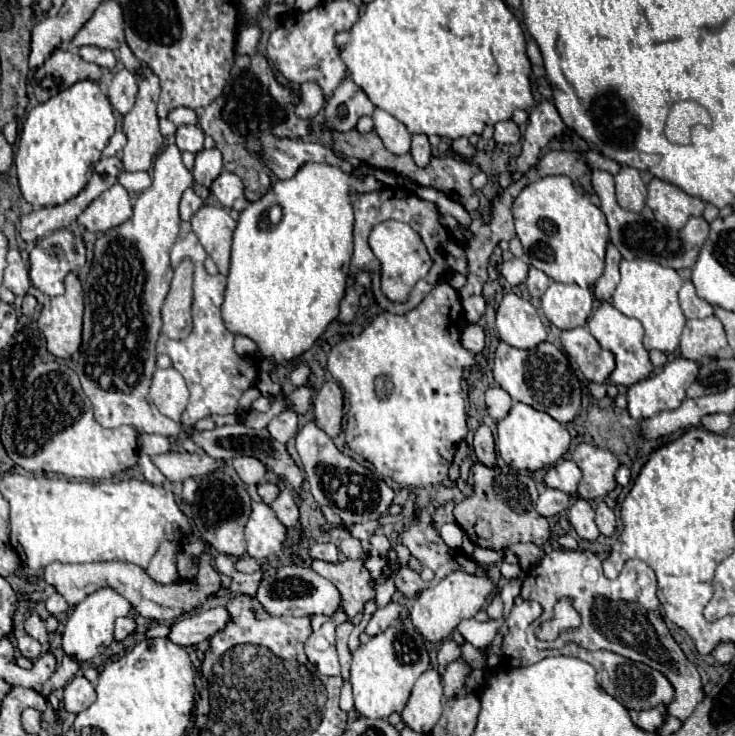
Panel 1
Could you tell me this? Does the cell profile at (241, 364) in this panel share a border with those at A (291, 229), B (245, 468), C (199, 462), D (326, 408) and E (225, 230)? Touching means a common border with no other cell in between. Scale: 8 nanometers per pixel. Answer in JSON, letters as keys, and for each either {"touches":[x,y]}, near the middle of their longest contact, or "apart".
{"A":{"touches":[221,310]},"B":"apart","C":"apart","D":"apart","E":{"touches":[195,236]}}

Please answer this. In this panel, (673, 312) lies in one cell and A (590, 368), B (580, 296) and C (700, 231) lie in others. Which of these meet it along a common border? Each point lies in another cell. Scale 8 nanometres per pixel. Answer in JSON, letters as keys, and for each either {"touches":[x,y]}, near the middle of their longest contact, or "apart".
{"A":"apart","B":"apart","C":{"touches":[650,259]}}

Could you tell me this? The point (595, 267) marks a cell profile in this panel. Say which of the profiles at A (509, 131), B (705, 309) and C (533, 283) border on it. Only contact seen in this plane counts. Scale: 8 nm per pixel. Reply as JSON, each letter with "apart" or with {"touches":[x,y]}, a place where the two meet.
{"A":"apart","B":"apart","C":{"touches":[541,271]}}

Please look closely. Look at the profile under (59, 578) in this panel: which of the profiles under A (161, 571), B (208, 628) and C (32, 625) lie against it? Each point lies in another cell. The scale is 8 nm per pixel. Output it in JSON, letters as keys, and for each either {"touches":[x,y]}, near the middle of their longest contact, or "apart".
{"A":{"touches":[158,581]},"B":{"touches":[186,614]},"C":"apart"}

